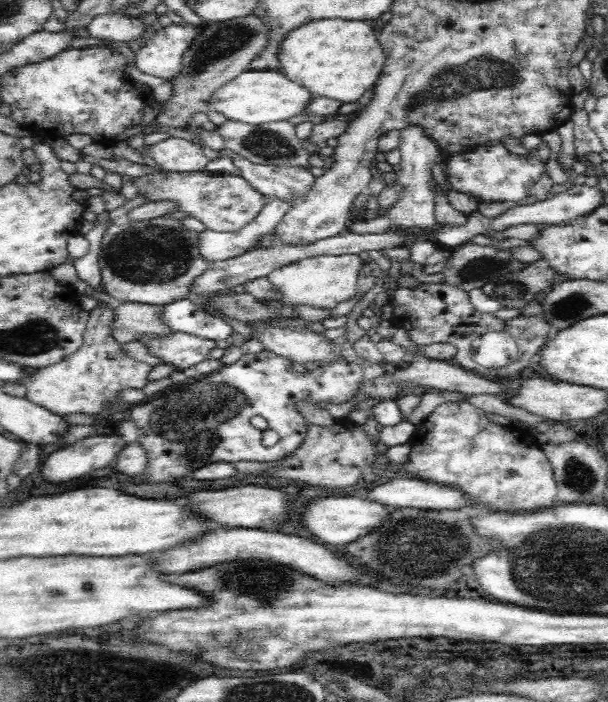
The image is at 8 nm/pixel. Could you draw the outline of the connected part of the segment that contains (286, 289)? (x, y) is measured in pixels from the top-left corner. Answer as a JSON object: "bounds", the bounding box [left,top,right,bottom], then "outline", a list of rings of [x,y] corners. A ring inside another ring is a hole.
{"bounds":[269,254,364,317],"outline":[[[356,254],[320,255],[288,263],[271,272],[269,281],[274,289],[282,293],[280,300],[272,300],[276,311],[282,311],[286,317],[294,315],[292,307],[304,304],[316,308],[332,309],[340,302],[349,300],[358,292],[358,272],[364,263],[364,257]]]}

